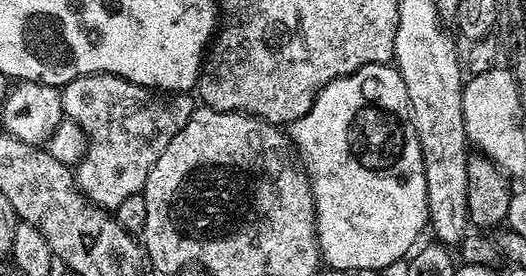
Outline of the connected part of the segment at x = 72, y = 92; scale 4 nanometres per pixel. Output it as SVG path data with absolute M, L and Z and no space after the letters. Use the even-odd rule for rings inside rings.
M86 74L62 87L61 93L64 115L77 123L87 138L87 150L73 170L75 185L88 203L107 212L114 212L121 204L125 204L125 200L129 200L129 196L143 193L143 185L153 164L157 164L161 152L169 148L173 136L185 128L197 109L196 99L190 93L148 90L146 86L138 86L116 74Z

